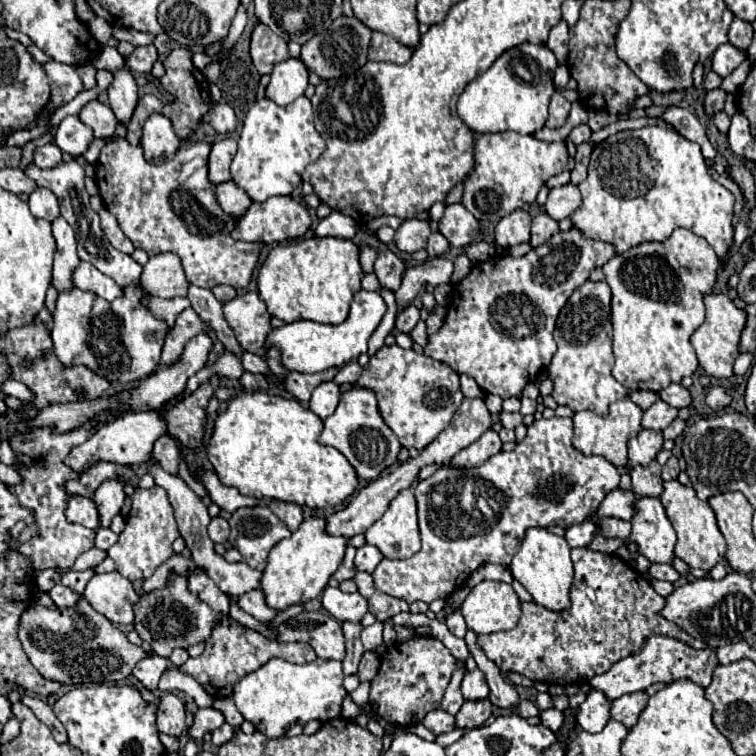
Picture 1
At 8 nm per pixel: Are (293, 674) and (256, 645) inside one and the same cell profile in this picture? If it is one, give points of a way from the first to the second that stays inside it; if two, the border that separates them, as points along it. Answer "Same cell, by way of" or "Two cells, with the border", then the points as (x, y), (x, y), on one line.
Two cells, with the border (231, 698), (236, 683), (242, 677), (248, 675), (248, 673), (260, 669), (270, 659), (278, 658), (290, 663), (304, 664), (315, 661), (317, 658)

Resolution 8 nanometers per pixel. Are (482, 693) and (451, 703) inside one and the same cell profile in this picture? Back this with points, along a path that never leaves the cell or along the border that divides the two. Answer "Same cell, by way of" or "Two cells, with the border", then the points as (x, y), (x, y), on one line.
Two cells, with the border (465, 670), (465, 675), (462, 679), (461, 684), (462, 697), (464, 697), (465, 701)

